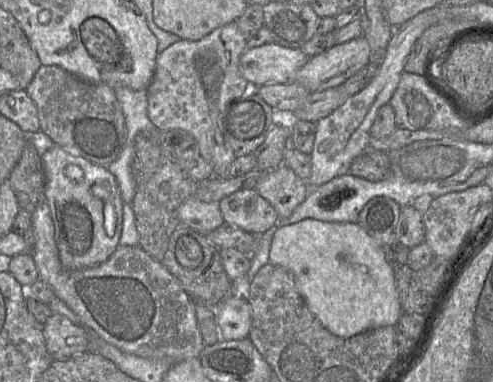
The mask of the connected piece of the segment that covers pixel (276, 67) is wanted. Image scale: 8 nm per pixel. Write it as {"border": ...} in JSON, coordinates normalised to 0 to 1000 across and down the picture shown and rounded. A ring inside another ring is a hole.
{"border":[[[558,113],[499,126],[487,149],[485,186],[511,225],[586,217],[625,160],[611,126],[582,126]]]}

